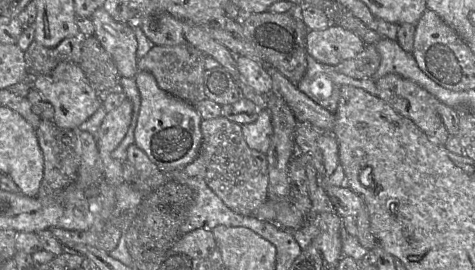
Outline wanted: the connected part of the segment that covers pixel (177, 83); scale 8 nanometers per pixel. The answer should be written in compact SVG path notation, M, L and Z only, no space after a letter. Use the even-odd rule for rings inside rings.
M154 45L138 59L137 65L140 71L152 74L162 90L194 106L206 98L203 78L206 57L203 52L185 45Z

